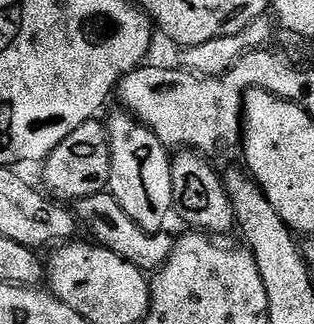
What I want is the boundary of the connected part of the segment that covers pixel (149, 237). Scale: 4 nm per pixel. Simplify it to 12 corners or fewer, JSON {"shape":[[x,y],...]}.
{"shape":[[109,191],[77,201],[93,243],[147,274],[174,249],[169,231],[145,232]]}

